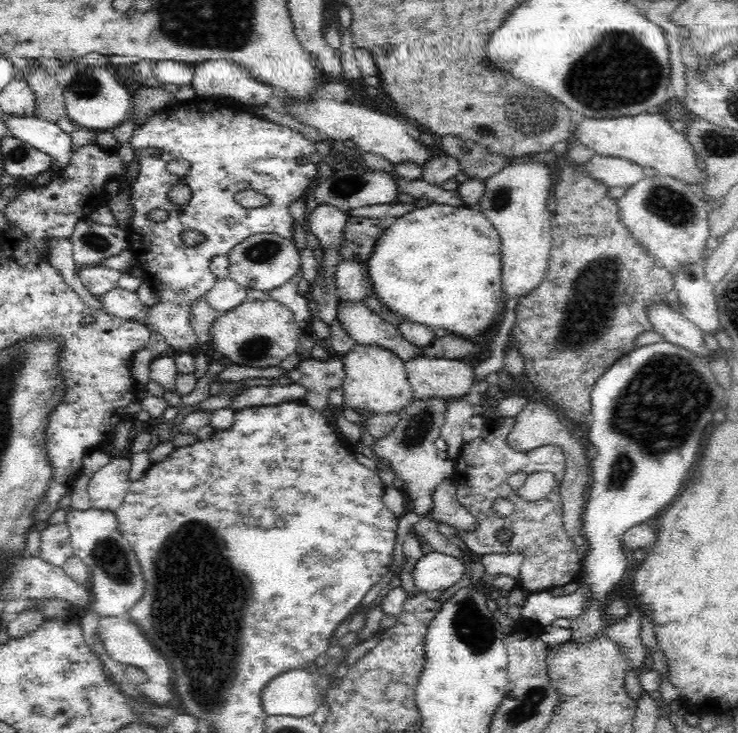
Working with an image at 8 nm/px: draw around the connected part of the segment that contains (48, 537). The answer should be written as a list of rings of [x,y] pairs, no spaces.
[[[66,522],[46,526],[40,531],[40,536],[40,554],[48,564],[61,567],[70,556],[74,555],[70,530]]]

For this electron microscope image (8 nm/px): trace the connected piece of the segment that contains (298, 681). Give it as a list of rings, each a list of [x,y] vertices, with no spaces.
[[[292,669],[275,676],[261,692],[266,716],[305,717],[313,715],[319,705],[314,671]]]

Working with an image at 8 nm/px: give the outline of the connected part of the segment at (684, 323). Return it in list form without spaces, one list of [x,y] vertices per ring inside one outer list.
[[[668,302],[652,303],[647,309],[653,331],[661,334],[664,341],[681,346],[710,360],[709,355],[712,351],[708,350],[704,344],[705,334],[681,312],[673,310]]]

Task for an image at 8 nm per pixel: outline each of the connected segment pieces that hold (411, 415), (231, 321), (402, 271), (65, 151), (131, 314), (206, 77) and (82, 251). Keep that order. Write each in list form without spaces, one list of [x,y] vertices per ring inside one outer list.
[[[438,397],[412,401],[404,408],[394,430],[376,440],[372,447],[376,457],[388,460],[395,476],[404,481],[403,491],[413,500],[413,512],[421,517],[432,509],[433,494],[438,484],[455,473],[454,461],[444,461],[438,457],[438,449],[434,445],[436,439],[440,438],[448,402]]]
[[[276,300],[243,302],[230,312],[220,314],[210,330],[210,343],[227,364],[252,368],[278,367],[284,358],[295,352],[300,326],[288,307]]]
[[[432,203],[390,220],[367,260],[367,276],[372,293],[403,320],[432,329],[444,328],[464,338],[476,338],[501,323],[507,311],[501,283],[500,247],[497,230],[479,209]]]
[[[6,115],[4,124],[8,134],[41,150],[53,158],[51,170],[59,172],[68,166],[73,155],[70,134],[62,131],[55,122],[36,116]]]
[[[120,286],[98,297],[97,301],[108,314],[124,318],[128,321],[139,320],[144,314],[144,312],[140,312],[144,305],[138,299],[137,292],[124,290]]]
[[[223,59],[206,60],[205,62],[198,63],[198,66],[193,70],[192,87],[198,98],[220,101],[228,98],[233,100],[240,107],[266,106],[270,101],[274,100],[278,94],[277,89],[252,78],[252,76],[237,63]]]
[[[90,219],[80,220],[70,236],[75,266],[96,266],[104,258],[112,258],[129,249],[129,231],[116,225],[100,225]]]

